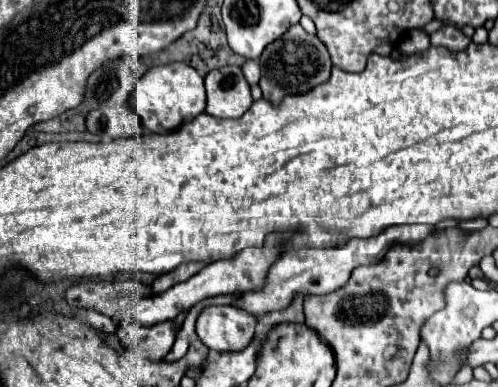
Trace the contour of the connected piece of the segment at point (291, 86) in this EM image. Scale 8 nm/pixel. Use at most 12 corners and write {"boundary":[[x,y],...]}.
{"boundary":[[299,23],[261,55],[263,97],[279,103],[331,75],[331,57]]}

